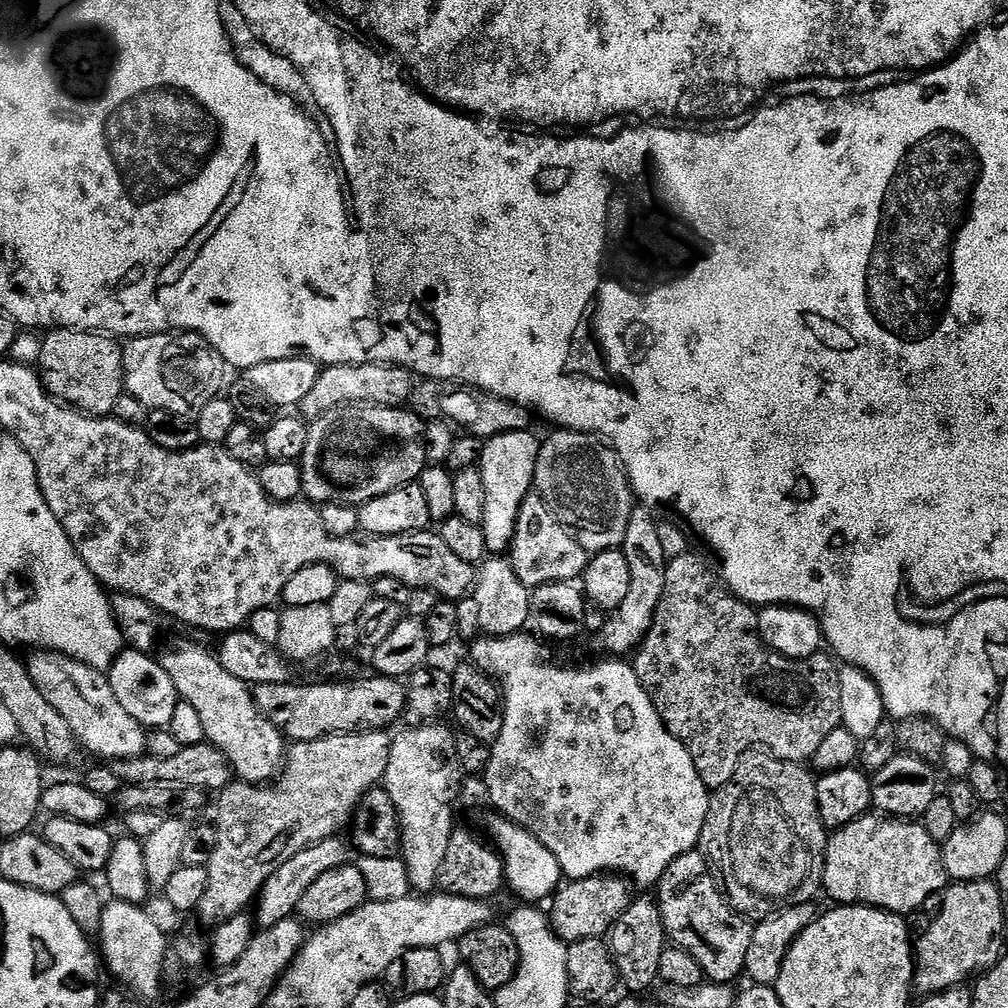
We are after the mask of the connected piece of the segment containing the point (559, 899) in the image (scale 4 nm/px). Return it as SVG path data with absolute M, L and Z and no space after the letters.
M601 874L565 883L555 893L551 901L552 908L550 907L552 926L560 939L575 942L607 937L634 899L634 893L628 889L627 883L629 881L620 874Z

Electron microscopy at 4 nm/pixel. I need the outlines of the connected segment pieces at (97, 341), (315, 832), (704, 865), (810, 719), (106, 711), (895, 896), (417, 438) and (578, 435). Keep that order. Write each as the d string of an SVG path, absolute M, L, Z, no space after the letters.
M54 328L45 336L48 337L45 338L44 345L39 345L38 348L38 371L49 394L90 416L111 417L116 411L118 398L126 392L123 347L111 335L103 332L79 332L77 328Z
M381 730L301 740L287 749L283 773L271 786L233 782L219 793L220 833L216 836L212 857L206 861L208 885L196 907L202 923L215 926L240 912L248 912L278 866L290 862L290 858L302 854L302 850L333 839L339 828L349 827L365 794L383 781L386 768L390 766L393 737L388 735L387 731Z
M693 850L679 856L660 880L658 891L660 913L671 943L694 954L711 983L731 985L732 979L748 967L754 928L729 904L707 855Z
M695 550L686 551L681 557L674 557L668 561L668 585L664 591L664 597L656 617L652 623L652 629L648 632L648 637L640 645L634 656L634 667L640 683L647 688L652 696L652 701L656 704L664 723L679 740L684 741L696 759L696 769L700 772L700 777L704 779L704 784L710 790L725 788L734 778L734 774L740 768L740 761L749 755L757 746L764 750L770 750L771 755L780 760L791 760L793 762L811 761L814 754L818 754L818 748L822 742L826 741L833 731L841 727L844 723L843 702L842 702L842 668L831 655L817 654L805 660L791 660L769 647L767 641L760 636L760 617L757 609L747 601L740 599L731 588L728 587L723 575L719 571L712 569L712 564L704 556L699 556Z
M36 650L29 656L32 657L27 657L26 663L30 678L34 678L34 686L38 686L38 690L42 690L42 698L46 698L46 702L50 702L66 722L70 722L76 739L87 751L89 748L94 755L100 756L96 758L110 762L145 755L148 732L143 724L126 714L126 706L118 702L105 673L61 652Z
M884 814L859 816L845 828L833 831L828 841L828 861L824 875L826 892L840 906L883 908L886 912L916 912L931 896L939 897L949 887L948 865L941 845L930 836L923 823L912 818L889 818Z
M350 404L327 412L319 420L311 421L304 455L298 463L302 470L303 495L317 506L326 504L350 504L359 506L386 494L404 484L419 481L429 463L424 445L424 417L411 407L391 408L381 404Z
M588 432L553 433L540 445L535 491L552 507L560 524L575 536L585 552L595 554L620 548L630 526L634 493L619 454L611 444Z

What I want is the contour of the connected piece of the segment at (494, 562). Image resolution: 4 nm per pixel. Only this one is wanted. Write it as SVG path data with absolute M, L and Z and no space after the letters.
M488 558L483 561L475 577L472 591L459 601L458 632L461 637L464 635L468 642L480 637L515 636L527 629L524 627L530 624L533 616L533 593L520 580L511 563L504 558Z

